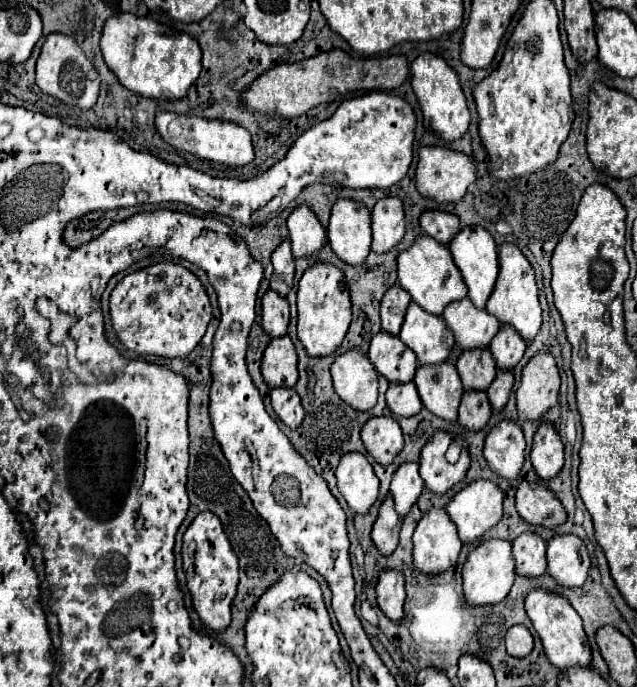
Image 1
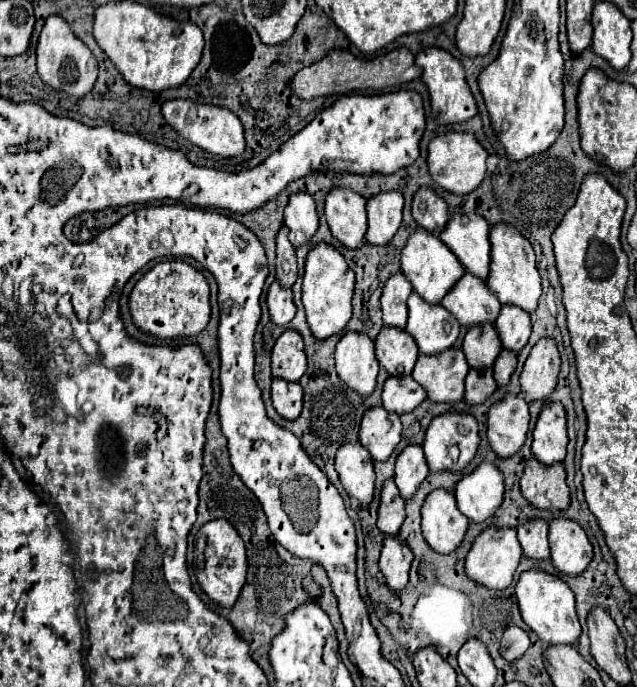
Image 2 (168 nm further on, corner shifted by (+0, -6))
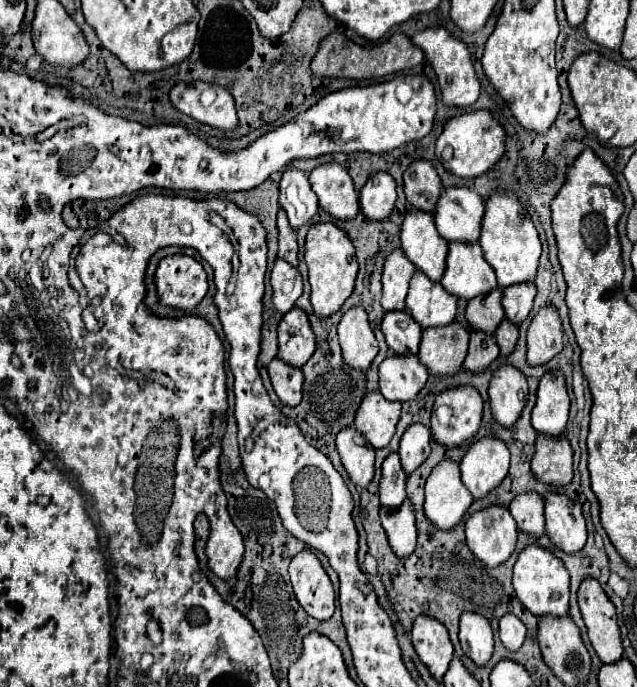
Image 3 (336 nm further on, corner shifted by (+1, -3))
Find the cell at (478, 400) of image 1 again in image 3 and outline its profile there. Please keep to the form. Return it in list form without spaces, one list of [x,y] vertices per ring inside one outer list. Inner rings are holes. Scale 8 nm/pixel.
[[[471,329],[471,339],[469,339],[469,353],[465,359],[465,369],[481,373],[483,369],[489,367],[489,363],[499,355],[499,347],[495,341],[495,335],[473,331]]]

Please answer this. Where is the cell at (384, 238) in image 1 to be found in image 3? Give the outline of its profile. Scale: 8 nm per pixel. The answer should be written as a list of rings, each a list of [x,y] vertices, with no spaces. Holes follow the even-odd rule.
[[[375,171],[369,175],[367,183],[361,189],[361,209],[367,215],[367,219],[383,221],[389,217],[389,213],[395,207],[395,181],[387,171]]]

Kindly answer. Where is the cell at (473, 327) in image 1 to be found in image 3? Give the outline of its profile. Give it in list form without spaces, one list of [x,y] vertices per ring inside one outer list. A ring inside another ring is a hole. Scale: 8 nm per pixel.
[[[449,243],[441,285],[467,301],[477,295],[487,295],[497,287],[495,271],[483,257],[479,243]]]

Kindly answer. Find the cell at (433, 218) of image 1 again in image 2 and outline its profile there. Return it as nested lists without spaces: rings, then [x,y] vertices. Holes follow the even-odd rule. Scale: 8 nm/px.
[[[420,188],[414,194],[412,216],[418,222],[418,226],[422,226],[428,232],[436,232],[436,234],[440,230],[444,230],[446,222],[450,220],[446,202],[440,196],[436,196],[432,190],[428,190],[428,188]]]

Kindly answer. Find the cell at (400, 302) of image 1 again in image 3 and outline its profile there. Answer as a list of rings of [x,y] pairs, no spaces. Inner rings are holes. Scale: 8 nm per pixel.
[[[397,249],[393,255],[385,259],[383,265],[383,299],[381,305],[385,311],[403,311],[409,281],[415,273],[413,263],[409,263],[407,255]]]

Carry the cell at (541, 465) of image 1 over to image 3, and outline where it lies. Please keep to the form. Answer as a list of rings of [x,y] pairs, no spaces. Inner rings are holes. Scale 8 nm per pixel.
[[[549,371],[541,377],[537,387],[537,403],[533,407],[533,427],[537,433],[563,435],[569,415],[569,395],[565,375],[561,371]]]

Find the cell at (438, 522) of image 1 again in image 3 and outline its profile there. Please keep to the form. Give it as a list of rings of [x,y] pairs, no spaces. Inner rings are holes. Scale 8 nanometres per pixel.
[[[441,461],[425,483],[425,515],[439,529],[453,529],[473,503],[473,495],[461,483],[457,461]]]

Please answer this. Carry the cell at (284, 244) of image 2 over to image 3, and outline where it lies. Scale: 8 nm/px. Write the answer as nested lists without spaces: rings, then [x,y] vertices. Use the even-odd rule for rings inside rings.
[[[279,209],[279,215],[277,215],[277,229],[279,229],[279,257],[285,259],[287,263],[291,263],[293,267],[297,267],[297,251],[299,251],[297,233],[289,225],[283,209]]]

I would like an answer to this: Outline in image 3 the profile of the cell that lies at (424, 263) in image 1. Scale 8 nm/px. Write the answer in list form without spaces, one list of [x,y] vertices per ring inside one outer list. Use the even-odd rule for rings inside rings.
[[[411,211],[401,225],[401,247],[405,255],[415,263],[417,269],[421,269],[431,281],[439,281],[445,271],[445,259],[449,251],[449,243],[441,239],[435,223],[433,223],[433,213],[427,211]]]

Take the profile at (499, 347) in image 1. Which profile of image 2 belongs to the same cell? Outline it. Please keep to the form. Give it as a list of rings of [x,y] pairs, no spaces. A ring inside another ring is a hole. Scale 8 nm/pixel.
[[[502,306],[502,312],[494,324],[502,348],[504,350],[514,350],[516,354],[526,346],[528,338],[530,338],[530,316],[520,310],[518,306]]]

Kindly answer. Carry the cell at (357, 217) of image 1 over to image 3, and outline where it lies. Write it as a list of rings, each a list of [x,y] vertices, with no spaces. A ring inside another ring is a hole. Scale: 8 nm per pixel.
[[[325,163],[309,173],[311,189],[319,197],[319,205],[335,219],[353,219],[359,213],[359,197],[353,179],[339,163]]]

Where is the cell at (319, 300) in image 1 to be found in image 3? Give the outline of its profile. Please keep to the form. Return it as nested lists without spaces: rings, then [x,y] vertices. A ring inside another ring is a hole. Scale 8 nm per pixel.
[[[333,223],[311,225],[305,241],[305,261],[309,267],[311,305],[317,317],[329,317],[341,309],[347,297],[353,293],[357,277],[357,259],[351,239]]]

